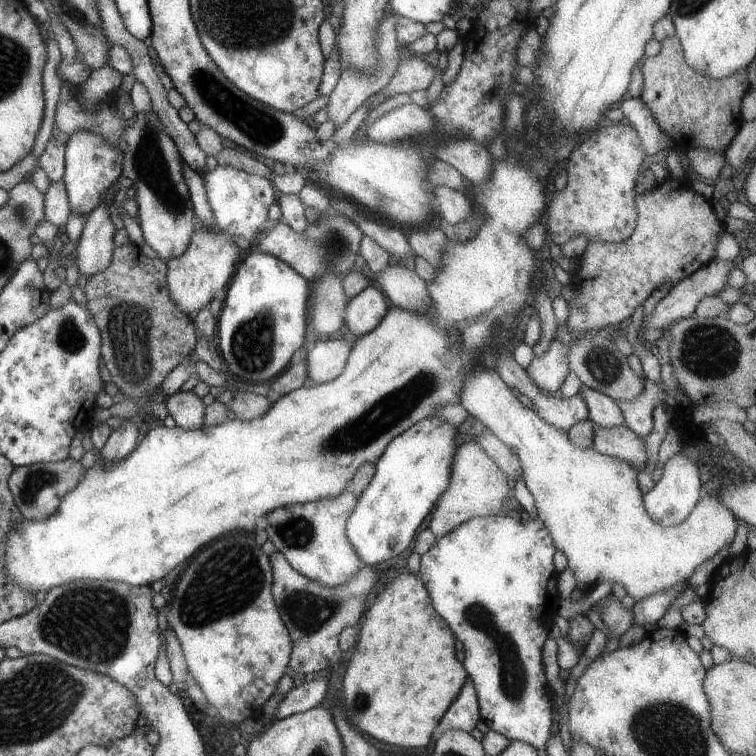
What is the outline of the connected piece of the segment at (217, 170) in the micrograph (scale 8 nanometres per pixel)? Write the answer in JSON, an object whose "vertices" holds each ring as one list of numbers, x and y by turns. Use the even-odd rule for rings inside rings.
{"vertices":[[218,165,213,170,206,170,203,177,207,199,218,228,230,236,240,235,254,240,261,224,268,219,268,209,276,200,272,182,231,165]]}

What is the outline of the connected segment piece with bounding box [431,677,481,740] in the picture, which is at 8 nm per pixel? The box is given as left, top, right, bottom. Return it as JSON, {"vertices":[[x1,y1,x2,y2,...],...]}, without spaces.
{"vertices":[[468,677,460,691,460,694,454,699,449,709,440,719,438,726,434,729,431,736,438,740,441,734,449,730,471,732,480,722,481,714,479,709,479,700,472,679]]}

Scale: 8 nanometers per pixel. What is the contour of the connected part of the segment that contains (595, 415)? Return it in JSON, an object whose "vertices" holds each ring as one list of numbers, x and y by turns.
{"vertices":[[583,385,579,389,579,395,588,405,588,420,603,427,622,426,625,424,624,415,614,399]]}

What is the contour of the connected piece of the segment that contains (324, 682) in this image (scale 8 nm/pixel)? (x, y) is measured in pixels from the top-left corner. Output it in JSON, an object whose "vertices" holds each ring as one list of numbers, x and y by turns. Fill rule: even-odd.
{"vertices":[[304,678,297,682,292,690,285,694,279,703,274,720,280,720,294,713,299,713,309,708,318,706,328,690,329,678,310,680]]}

